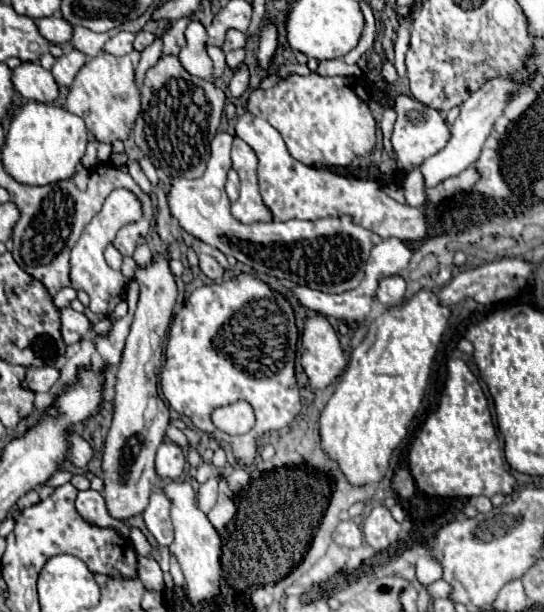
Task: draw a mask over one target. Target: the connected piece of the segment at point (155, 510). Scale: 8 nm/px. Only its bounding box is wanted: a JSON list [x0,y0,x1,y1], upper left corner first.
[144,493,174,545]

